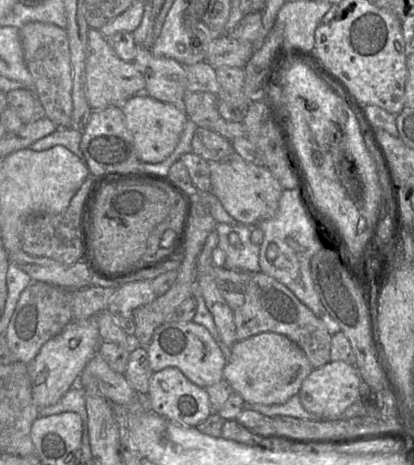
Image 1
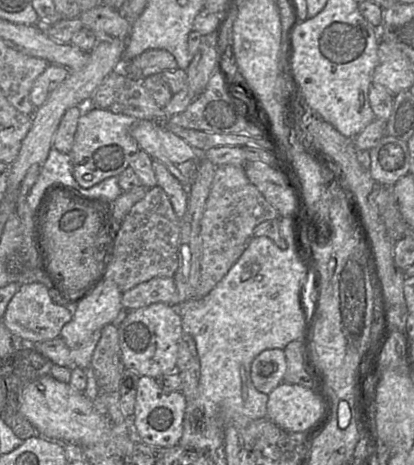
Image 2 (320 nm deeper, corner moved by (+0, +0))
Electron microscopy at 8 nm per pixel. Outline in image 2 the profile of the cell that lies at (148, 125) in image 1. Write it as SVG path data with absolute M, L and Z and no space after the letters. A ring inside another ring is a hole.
M102 108L90 109L80 116L73 146L68 155L73 163L73 177L81 187L89 188L107 178L117 177L129 167L140 151L138 143L131 135L131 130L139 120Z

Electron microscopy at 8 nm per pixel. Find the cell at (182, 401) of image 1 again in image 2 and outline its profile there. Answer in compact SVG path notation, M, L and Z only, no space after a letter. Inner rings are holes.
M140 375L133 413L134 438L147 445L175 446L183 434L187 404L185 396L180 391L164 390L156 379Z

